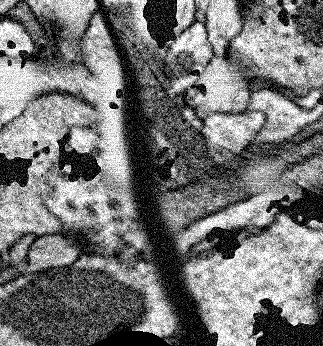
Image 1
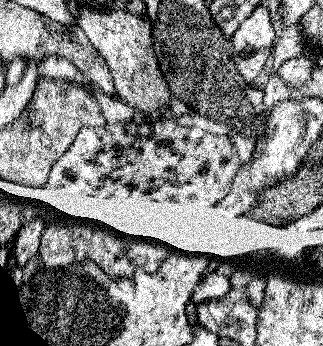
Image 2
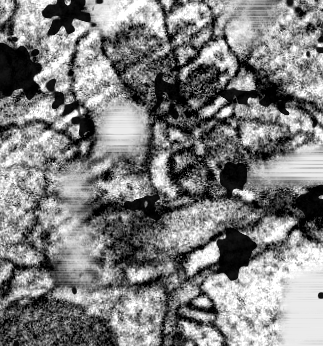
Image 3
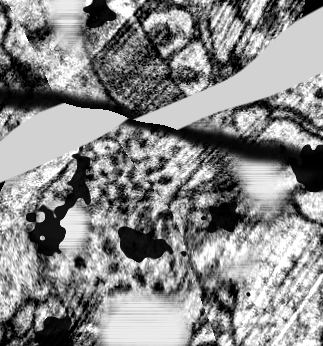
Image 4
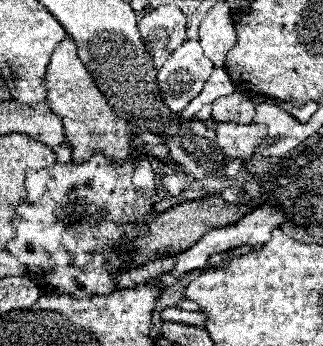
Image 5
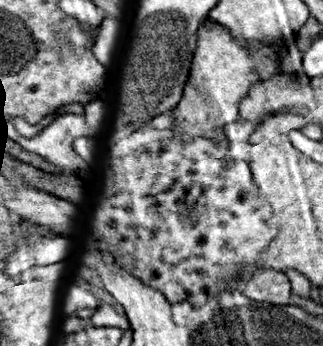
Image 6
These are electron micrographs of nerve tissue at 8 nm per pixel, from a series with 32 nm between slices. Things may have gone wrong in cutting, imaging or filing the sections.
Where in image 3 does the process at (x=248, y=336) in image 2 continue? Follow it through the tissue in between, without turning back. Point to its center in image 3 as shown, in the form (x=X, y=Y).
(x=208, y=341)

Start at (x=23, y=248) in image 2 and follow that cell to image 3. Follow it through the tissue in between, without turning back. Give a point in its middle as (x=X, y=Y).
(x=2, y=275)

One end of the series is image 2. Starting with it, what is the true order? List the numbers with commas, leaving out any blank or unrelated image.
2, 4, 6, 1, 5, 3

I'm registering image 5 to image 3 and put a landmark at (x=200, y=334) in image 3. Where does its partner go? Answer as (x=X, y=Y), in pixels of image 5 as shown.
(x=187, y=337)

